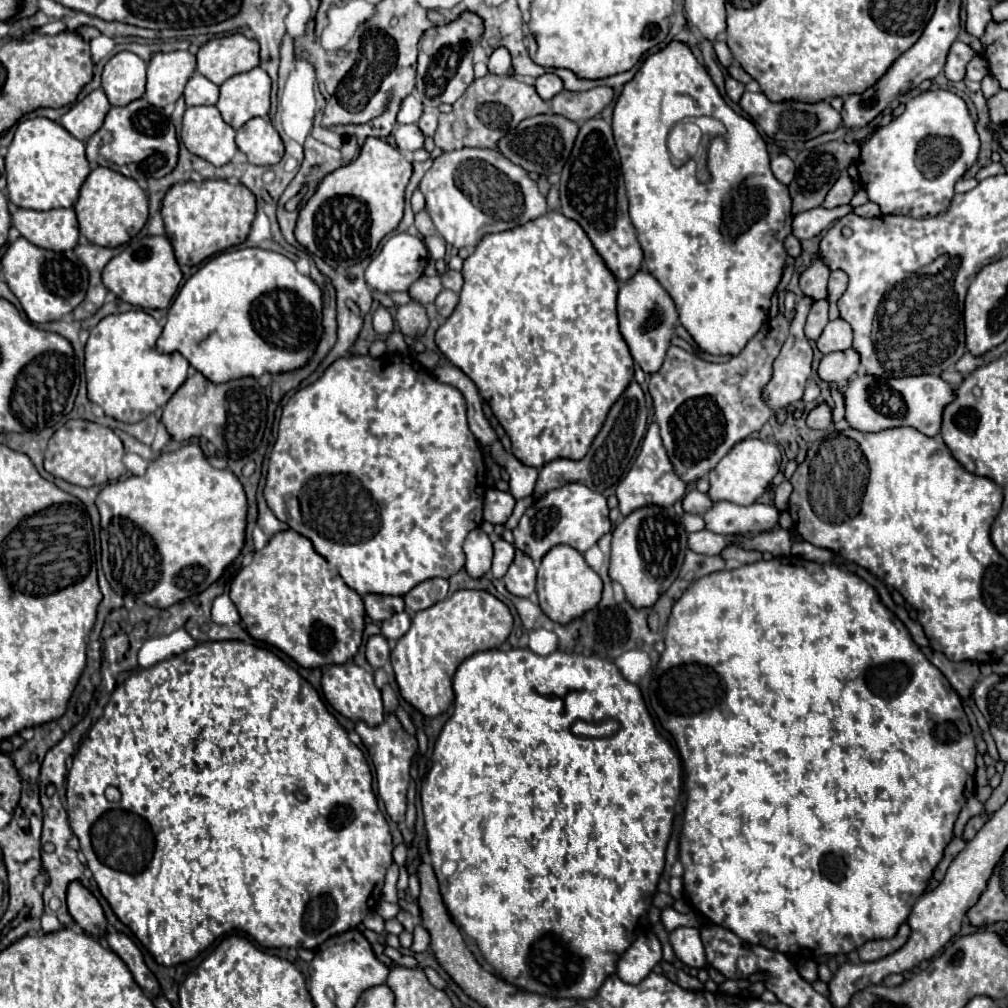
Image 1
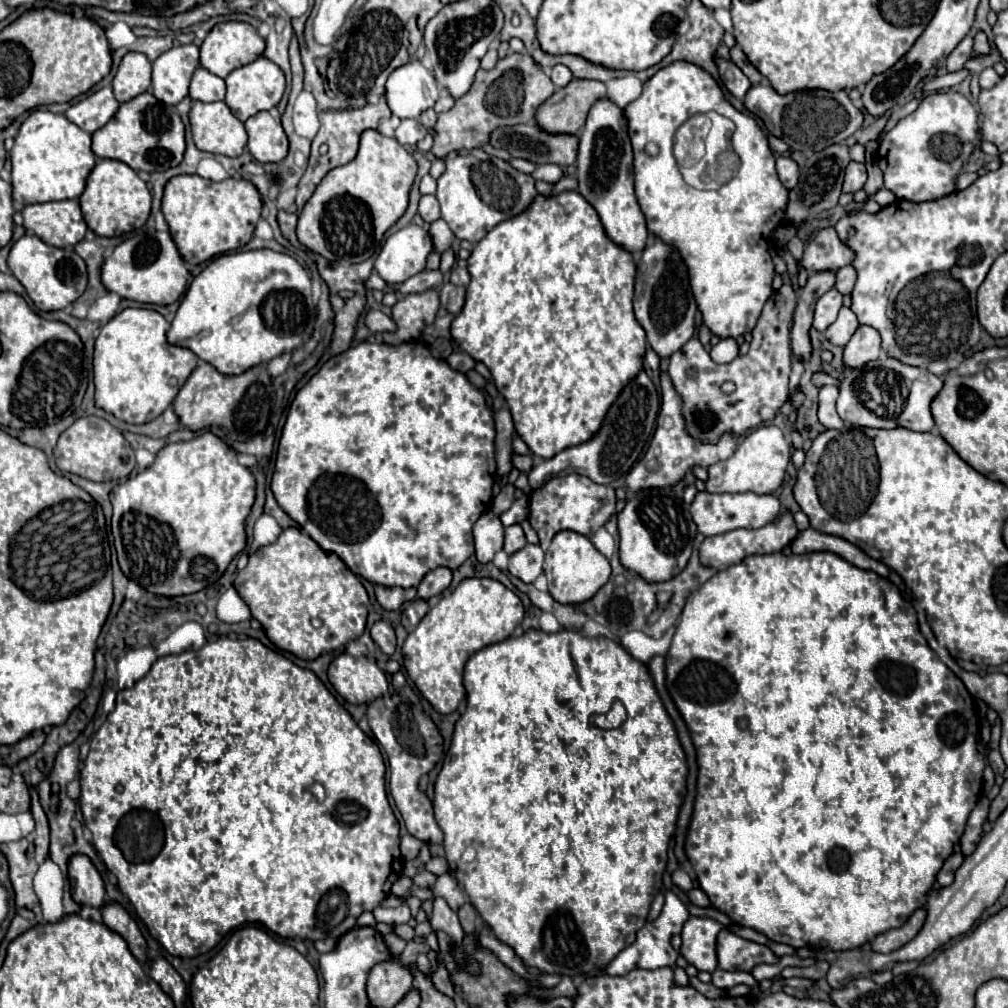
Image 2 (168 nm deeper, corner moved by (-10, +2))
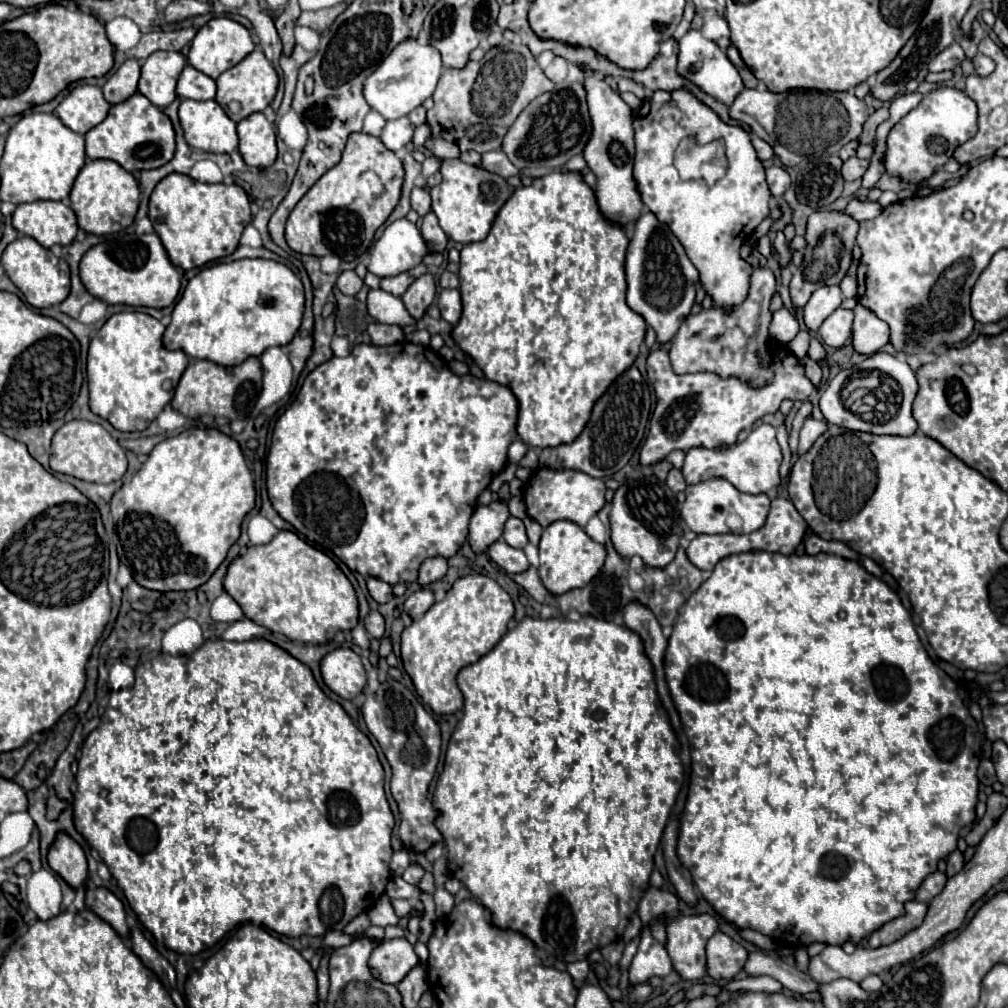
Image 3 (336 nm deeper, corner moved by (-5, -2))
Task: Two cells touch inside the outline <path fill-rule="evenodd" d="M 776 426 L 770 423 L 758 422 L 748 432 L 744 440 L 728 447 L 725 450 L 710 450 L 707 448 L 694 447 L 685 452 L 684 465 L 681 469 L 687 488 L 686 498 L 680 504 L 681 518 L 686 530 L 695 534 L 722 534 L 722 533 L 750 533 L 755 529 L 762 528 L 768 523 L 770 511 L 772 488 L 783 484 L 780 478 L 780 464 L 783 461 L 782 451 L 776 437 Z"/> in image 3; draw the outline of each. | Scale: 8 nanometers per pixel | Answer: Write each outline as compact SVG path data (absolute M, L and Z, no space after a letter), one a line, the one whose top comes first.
M758 422L748 432L744 440L725 450L710 450L694 447L685 452L684 465L681 469L686 484L698 484L700 481L714 477L724 478L733 484L734 488L747 494L772 494L770 490L778 484L783 484L780 478L780 464L783 461L782 451L776 437L776 426L770 423Z
M714 477L698 484L687 485L685 495L685 500L680 504L681 518L686 530L691 530L697 535L750 533L768 523L772 496L767 493L752 495L740 492L724 478Z

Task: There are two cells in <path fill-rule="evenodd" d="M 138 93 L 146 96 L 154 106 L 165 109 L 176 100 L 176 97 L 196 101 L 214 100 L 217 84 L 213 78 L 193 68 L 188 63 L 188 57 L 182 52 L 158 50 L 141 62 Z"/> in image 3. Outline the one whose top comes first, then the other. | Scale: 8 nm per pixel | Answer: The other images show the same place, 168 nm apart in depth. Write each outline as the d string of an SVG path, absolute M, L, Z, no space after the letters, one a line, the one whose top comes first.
M158 50L141 62L138 93L154 106L165 109L176 100L178 78L188 65L188 57L180 51Z
M189 63L178 78L176 94L181 99L214 100L217 94L217 84L213 78L196 70Z

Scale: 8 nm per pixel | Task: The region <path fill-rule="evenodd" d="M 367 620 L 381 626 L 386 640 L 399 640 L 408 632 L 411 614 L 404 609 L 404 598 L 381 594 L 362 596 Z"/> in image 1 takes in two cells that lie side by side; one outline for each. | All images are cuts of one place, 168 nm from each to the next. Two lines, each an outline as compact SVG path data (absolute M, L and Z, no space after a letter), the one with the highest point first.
M367 594L362 596L367 620L380 623L393 614L404 612L404 598L401 596L387 596L381 594Z
M406 610L399 614L393 614L393 617L379 623L381 626L380 634L386 640L399 640L399 638L408 632L411 620L411 614Z

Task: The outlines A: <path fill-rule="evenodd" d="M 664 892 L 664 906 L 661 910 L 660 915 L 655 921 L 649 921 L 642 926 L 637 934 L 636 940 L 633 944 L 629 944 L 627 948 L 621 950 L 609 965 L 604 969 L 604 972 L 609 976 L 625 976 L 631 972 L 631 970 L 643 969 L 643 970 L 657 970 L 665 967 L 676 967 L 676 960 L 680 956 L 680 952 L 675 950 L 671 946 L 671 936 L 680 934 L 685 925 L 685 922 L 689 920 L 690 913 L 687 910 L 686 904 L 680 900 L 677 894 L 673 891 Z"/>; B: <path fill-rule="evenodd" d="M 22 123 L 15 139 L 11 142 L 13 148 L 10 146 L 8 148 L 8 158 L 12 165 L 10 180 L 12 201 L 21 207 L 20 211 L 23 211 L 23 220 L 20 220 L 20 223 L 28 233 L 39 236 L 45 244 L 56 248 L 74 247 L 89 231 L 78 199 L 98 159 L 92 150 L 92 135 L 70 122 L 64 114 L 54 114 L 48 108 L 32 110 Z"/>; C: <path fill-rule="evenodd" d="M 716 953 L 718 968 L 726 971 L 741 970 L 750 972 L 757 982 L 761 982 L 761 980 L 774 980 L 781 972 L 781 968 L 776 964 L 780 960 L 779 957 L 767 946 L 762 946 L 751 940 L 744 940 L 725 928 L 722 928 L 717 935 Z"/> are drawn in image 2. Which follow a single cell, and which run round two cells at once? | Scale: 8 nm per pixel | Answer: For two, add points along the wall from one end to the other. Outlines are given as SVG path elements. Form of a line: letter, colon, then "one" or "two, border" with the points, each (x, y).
A: one
B: two, border (77, 199), (42, 201), (28, 203), (21, 207)
C: two, border (775, 963), (757, 963), (750, 971)

